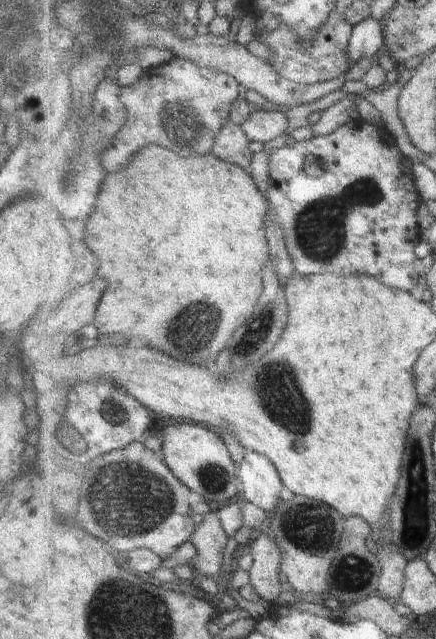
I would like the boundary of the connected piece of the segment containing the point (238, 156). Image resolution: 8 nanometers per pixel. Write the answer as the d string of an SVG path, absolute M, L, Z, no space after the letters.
M229 120L217 139L214 153L220 159L232 162L250 171L254 158L251 142L244 128Z

